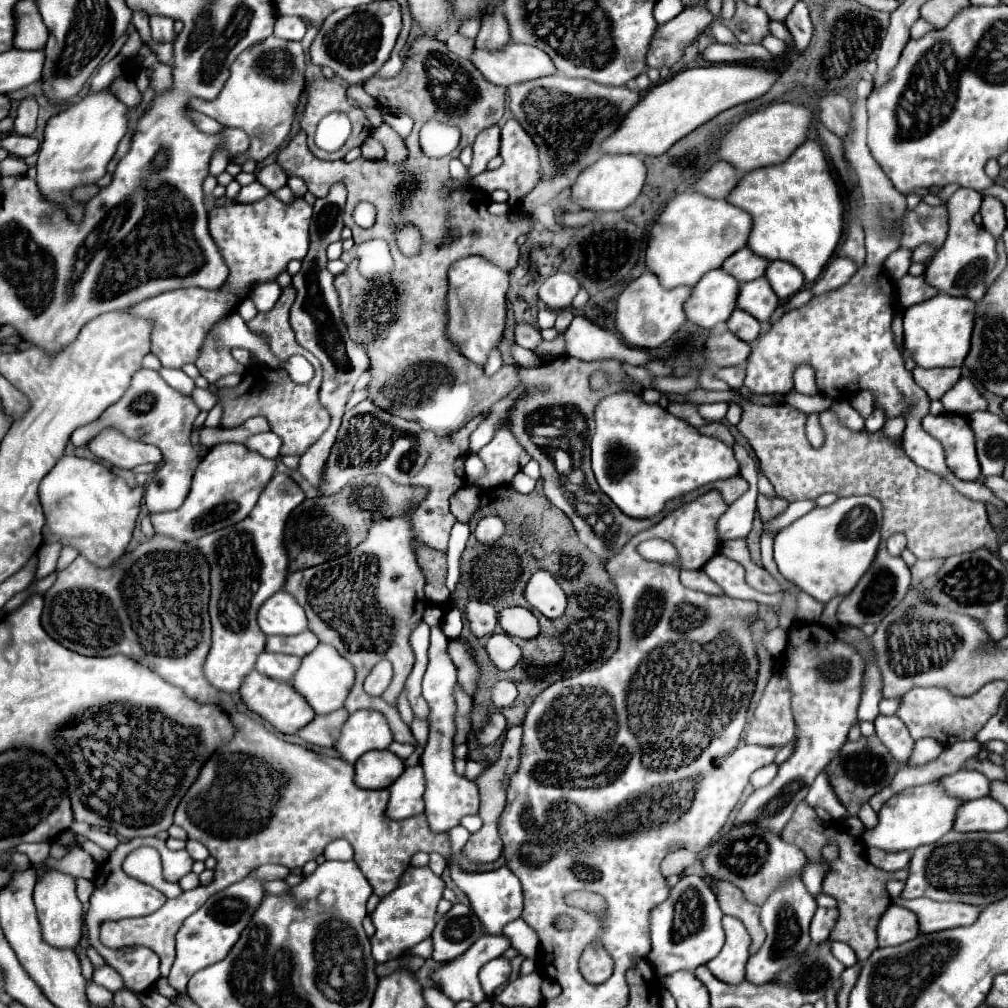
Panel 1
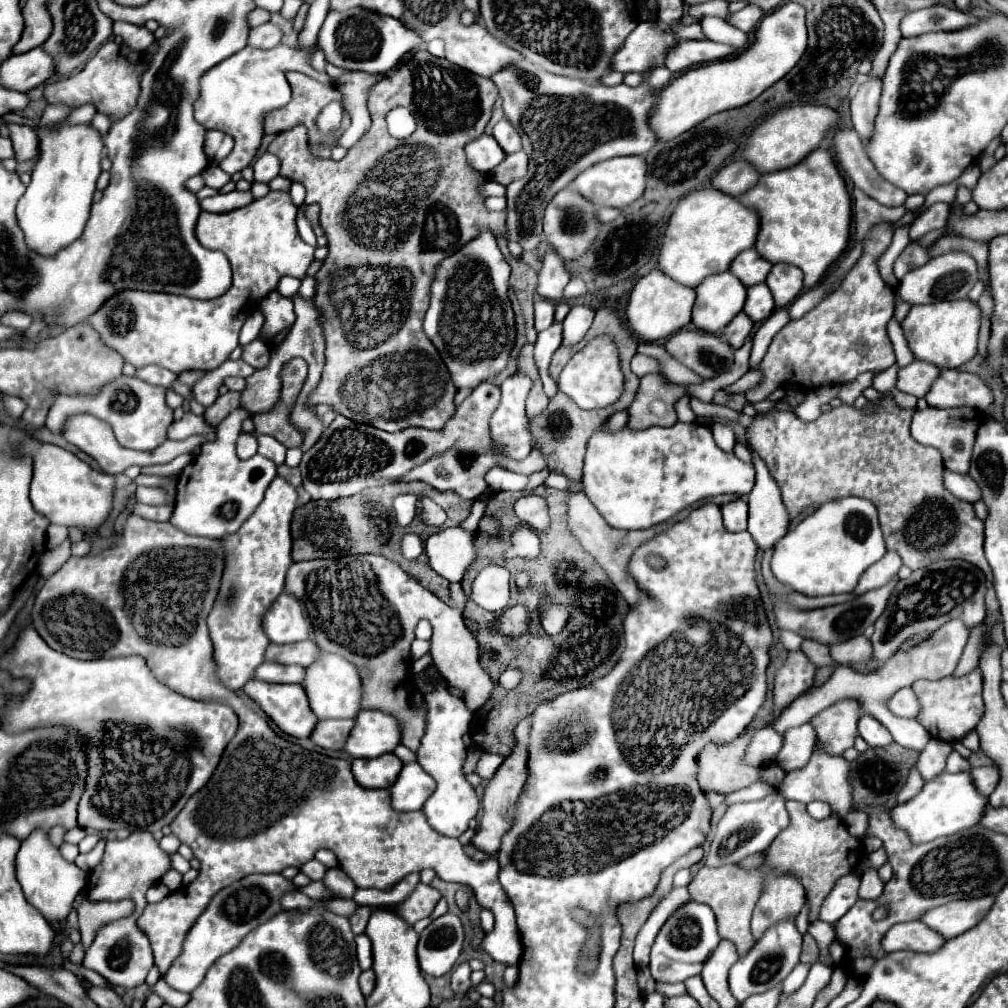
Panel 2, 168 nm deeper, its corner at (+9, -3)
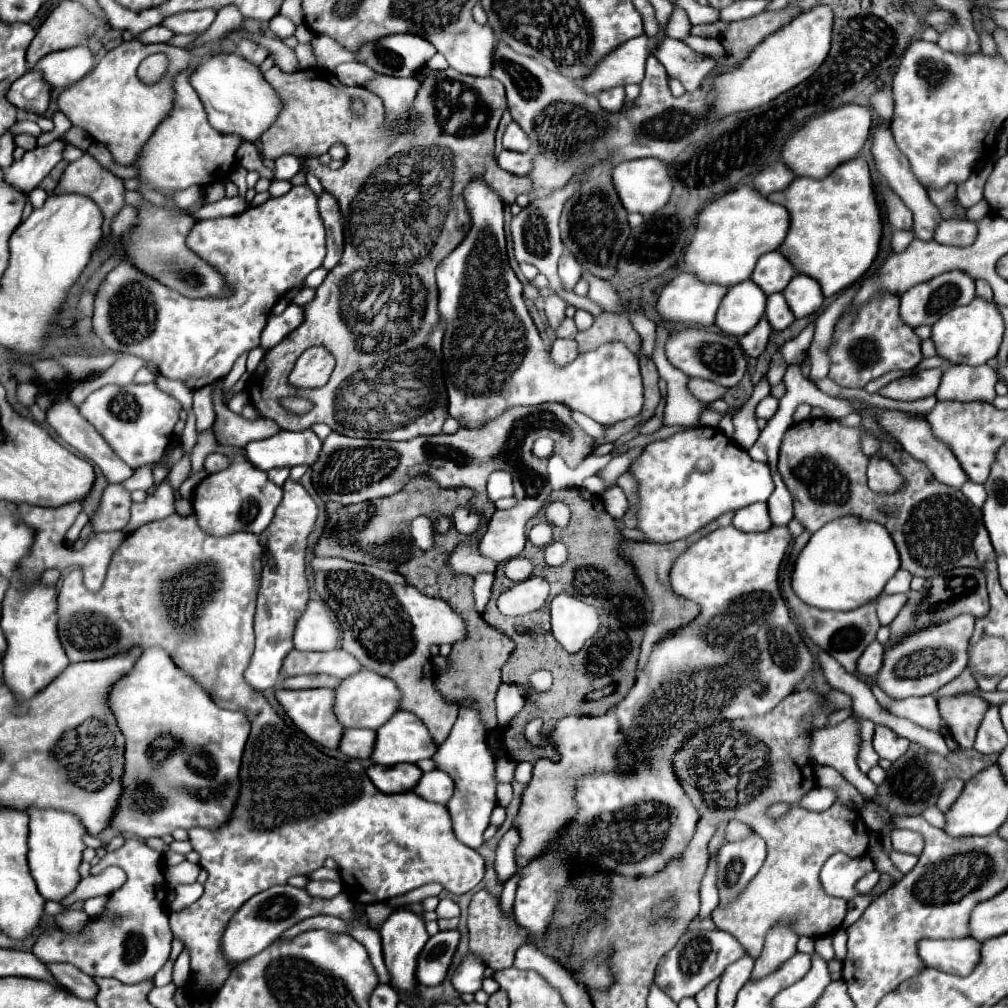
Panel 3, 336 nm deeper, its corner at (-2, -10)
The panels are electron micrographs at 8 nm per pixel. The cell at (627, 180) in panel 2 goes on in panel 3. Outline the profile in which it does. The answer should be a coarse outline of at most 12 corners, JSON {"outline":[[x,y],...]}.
{"outline":[[652,157],[618,163],[614,189],[628,213],[656,213],[672,193]]}

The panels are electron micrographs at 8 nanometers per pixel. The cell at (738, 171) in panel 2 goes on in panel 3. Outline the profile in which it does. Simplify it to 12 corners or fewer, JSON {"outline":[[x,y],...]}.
{"outline":[[780,161],[764,167],[752,179],[760,195],[786,189],[794,173]]}

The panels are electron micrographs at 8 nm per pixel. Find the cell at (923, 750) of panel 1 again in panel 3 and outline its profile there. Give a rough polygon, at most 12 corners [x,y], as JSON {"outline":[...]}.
{"outline":[[936,805],[922,811],[930,825],[942,829],[942,811]]}

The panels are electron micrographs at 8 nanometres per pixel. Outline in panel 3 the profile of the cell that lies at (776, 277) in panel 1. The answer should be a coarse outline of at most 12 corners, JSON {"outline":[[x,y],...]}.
{"outline":[[798,273],[782,293],[796,319],[824,301],[818,281]]}

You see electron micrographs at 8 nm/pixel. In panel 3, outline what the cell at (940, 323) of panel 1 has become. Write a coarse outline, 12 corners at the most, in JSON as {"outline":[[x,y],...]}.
{"outline":[[976,297],[932,325],[938,357],[986,365],[1004,335],[994,303]]}

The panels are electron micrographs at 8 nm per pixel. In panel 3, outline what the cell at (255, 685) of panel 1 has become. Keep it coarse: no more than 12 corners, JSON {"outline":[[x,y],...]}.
{"outline":[[278,689],[292,723],[330,749],[344,727],[332,689]]}

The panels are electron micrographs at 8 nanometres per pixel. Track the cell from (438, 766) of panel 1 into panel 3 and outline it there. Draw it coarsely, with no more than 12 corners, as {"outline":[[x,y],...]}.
{"outline":[[460,709],[430,759],[456,783],[446,805],[472,849],[496,807],[494,755],[476,709]]}

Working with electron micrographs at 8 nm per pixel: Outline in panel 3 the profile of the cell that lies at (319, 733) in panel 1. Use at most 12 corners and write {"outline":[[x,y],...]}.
{"outline":[[344,729],[338,749],[352,759],[368,759],[376,731]]}

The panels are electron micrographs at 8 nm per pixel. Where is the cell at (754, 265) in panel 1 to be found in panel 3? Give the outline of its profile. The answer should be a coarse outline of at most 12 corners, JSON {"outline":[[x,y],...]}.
{"outline":[[778,251],[758,259],[750,279],[766,295],[782,291],[796,269]]}

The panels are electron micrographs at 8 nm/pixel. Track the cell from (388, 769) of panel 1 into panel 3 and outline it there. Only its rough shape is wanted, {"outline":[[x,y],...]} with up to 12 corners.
{"outline":[[370,765],[370,781],[382,793],[412,791],[422,777],[416,765]]}

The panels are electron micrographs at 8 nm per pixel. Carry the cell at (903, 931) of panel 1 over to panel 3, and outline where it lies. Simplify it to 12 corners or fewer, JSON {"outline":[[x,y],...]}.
{"outline":[[920,939],[924,965],[966,975],[978,963],[980,943]]}

